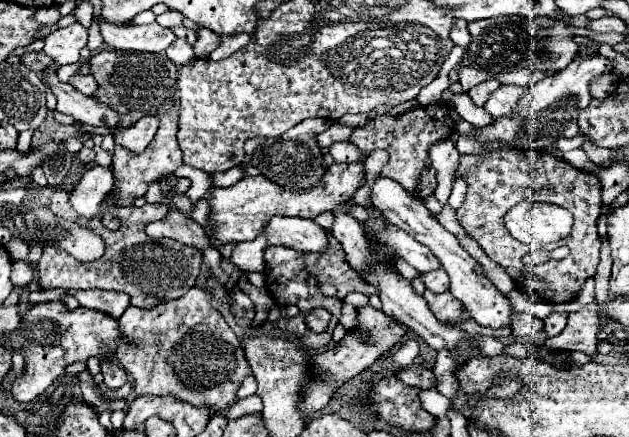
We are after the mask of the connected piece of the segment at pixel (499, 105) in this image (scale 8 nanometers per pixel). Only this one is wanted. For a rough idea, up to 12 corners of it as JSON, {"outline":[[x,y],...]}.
{"outline":[[502,85],[486,101],[492,121],[510,117],[524,87]]}

